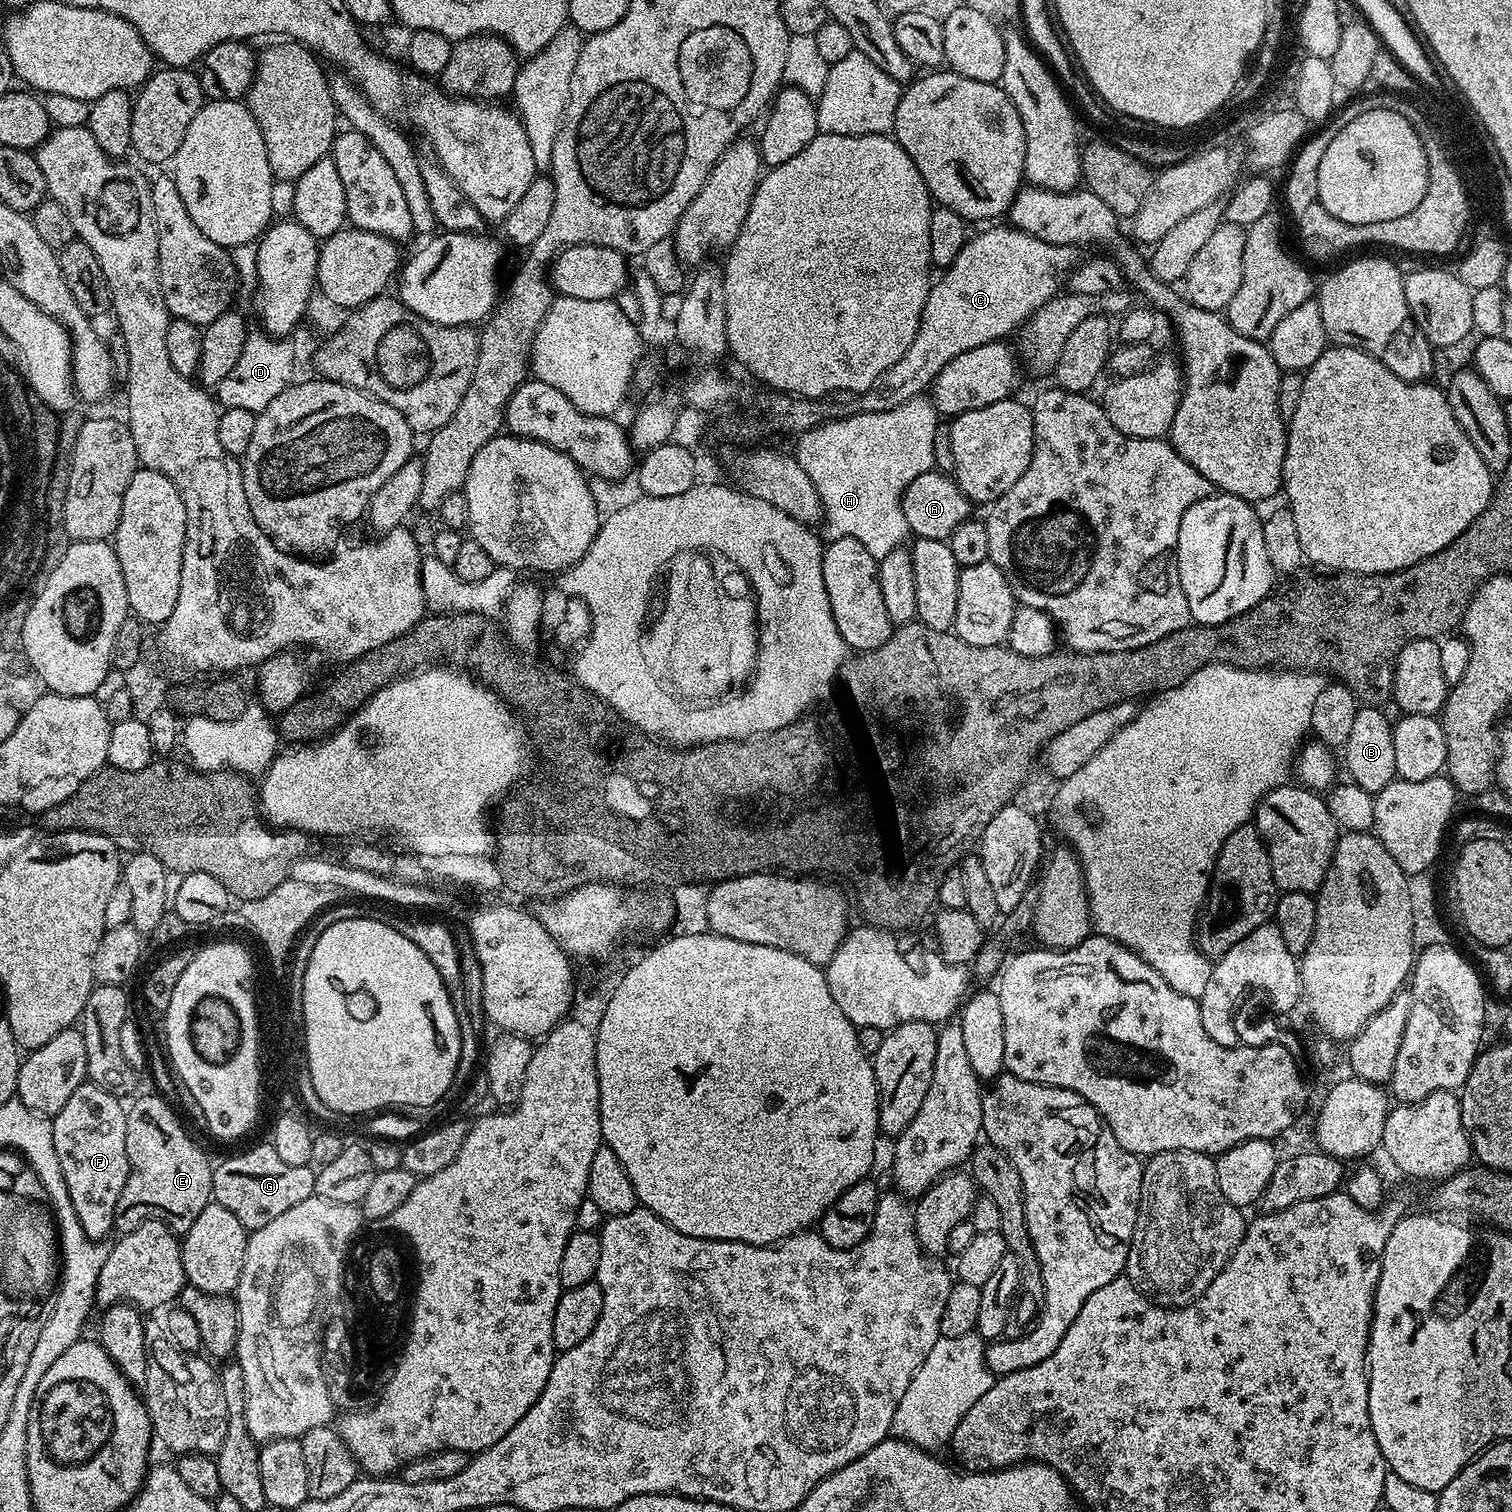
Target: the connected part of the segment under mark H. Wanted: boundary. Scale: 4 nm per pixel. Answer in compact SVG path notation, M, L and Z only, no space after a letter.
M917 398L908 400L902 406L894 406L894 410L856 412L853 416L827 420L825 424L819 424L795 437L794 455L798 466L802 466L810 482L814 482L814 490L818 490L818 498L824 507L823 535L828 540L843 536L858 538L858 542L862 542L862 546L866 546L866 550L870 550L870 554L879 562L886 558L886 554L901 547L904 539L909 539L900 497L904 495L906 486L918 478L918 474L933 471L934 430L937 423L938 413L931 399Z

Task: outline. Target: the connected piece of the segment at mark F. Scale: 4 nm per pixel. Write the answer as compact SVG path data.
M85 1082L70 1094L66 1106L51 1117L54 1150L62 1166L62 1178L66 1178L66 1190L78 1214L82 1230L94 1241L113 1235L116 1226L118 1198L122 1198L122 1186L128 1181L130 1162L126 1158L126 1104L123 1099L98 1085Z

